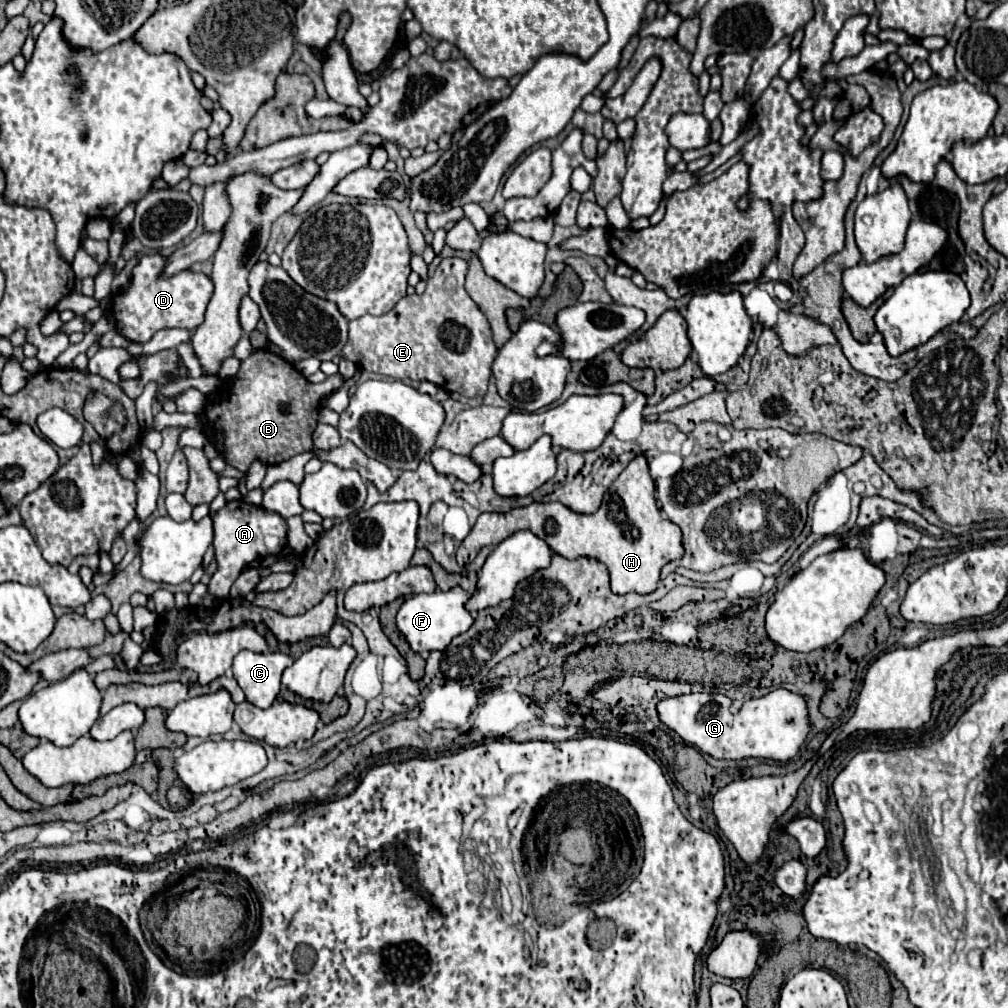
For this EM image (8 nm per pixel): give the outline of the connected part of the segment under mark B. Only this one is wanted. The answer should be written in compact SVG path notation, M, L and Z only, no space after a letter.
M256 349L242 361L240 371L228 385L216 407L212 407L210 421L224 435L226 461L248 471L254 459L266 465L286 461L302 451L312 449L312 431L318 423L320 397L342 385L342 377L336 373L324 383L308 383L306 377L286 359L270 349Z

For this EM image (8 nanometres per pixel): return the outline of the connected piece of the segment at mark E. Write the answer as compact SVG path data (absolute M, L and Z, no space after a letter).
M442 259L422 295L406 295L382 317L364 315L350 321L350 337L342 357L356 363L358 369L384 377L430 381L448 393L456 391L464 397L486 395L492 377L490 367L498 349L488 319L464 289L466 271L468 263L464 259Z

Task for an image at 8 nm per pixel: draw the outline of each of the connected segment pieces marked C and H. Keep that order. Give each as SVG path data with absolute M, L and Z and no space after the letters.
M240 651L234 657L234 679L242 687L246 701L260 709L268 709L280 691L280 677L294 661L284 653L252 653Z
M642 455L632 459L610 485L594 515L574 513L558 501L532 503L508 513L482 513L456 553L458 565L464 567L480 553L482 547L494 547L516 531L532 531L544 539L554 553L566 559L594 557L602 561L610 571L610 583L616 595L654 593L660 581L660 569L672 559L680 559L684 555L682 531L678 525L660 515L654 499L654 479L648 473L648 461Z

